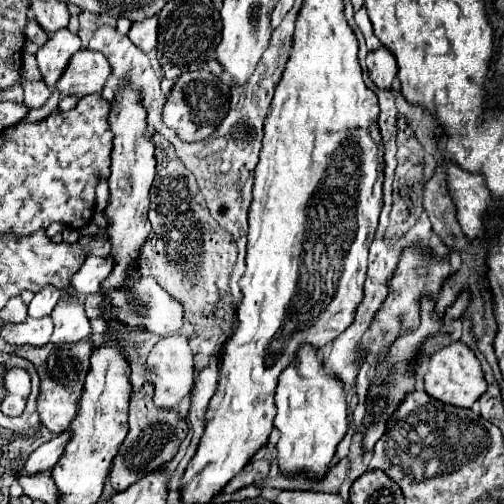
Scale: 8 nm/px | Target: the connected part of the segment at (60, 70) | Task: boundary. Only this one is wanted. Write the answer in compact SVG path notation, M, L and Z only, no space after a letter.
M68 28L58 30L50 36L46 46L36 52L38 66L42 70L42 80L50 90L56 88L56 82L64 74L70 58L80 50L80 38L74 36Z

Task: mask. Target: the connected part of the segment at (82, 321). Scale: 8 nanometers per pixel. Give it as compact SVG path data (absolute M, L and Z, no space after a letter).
M66 294L60 296L58 304L50 314L54 322L54 334L50 342L80 342L82 338L90 336L90 322L84 314L84 306L78 298L68 298Z

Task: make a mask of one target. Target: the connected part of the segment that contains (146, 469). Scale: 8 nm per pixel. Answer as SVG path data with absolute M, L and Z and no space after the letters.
M146 382L138 392L130 394L130 404L128 404L128 436L122 442L110 470L110 484L114 492L126 490L126 486L132 486L138 482L142 476L160 470L166 466L178 452L182 440L188 434L188 424L184 418L178 416L176 410L166 410L158 408L152 400L154 396L154 386Z

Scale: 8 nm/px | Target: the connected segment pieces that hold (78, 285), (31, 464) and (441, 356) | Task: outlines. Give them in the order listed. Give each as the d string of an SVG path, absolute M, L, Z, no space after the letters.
M88 256L84 266L72 278L72 290L78 296L98 294L106 276L114 270L112 256Z
M68 428L62 434L58 434L56 438L52 438L50 442L44 442L40 448L36 448L26 460L26 474L34 474L40 470L52 470L56 466L56 462L60 460L60 456L64 454L64 448L66 448L70 436L72 436L72 430Z
M452 342L450 346L432 354L428 370L424 374L424 392L430 398L440 400L444 404L452 404L458 408L472 408L472 404L486 392L486 380L474 352L462 342Z

